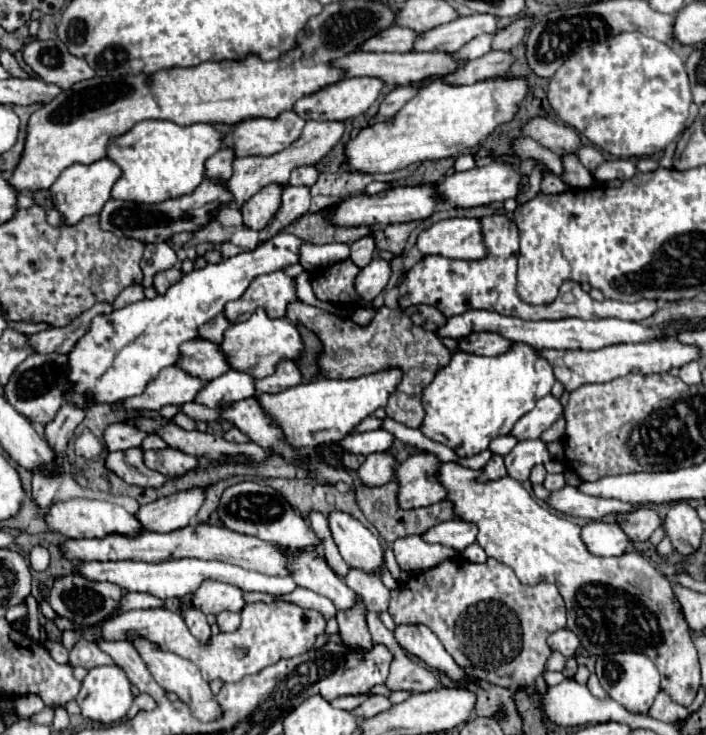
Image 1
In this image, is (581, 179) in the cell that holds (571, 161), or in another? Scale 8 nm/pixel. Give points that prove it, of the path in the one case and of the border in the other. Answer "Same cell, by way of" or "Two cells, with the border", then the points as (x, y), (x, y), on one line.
Same cell, by way of (581, 170)

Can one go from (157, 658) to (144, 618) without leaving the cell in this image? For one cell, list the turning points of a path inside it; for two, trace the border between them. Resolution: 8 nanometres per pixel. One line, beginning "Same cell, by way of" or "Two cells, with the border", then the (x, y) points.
Two cells, with the border (128, 640), (128, 632), (136, 631), (139, 635), (144, 635), (149, 641), (159, 645), (159, 647), (173, 651), (173, 653), (185, 659)

